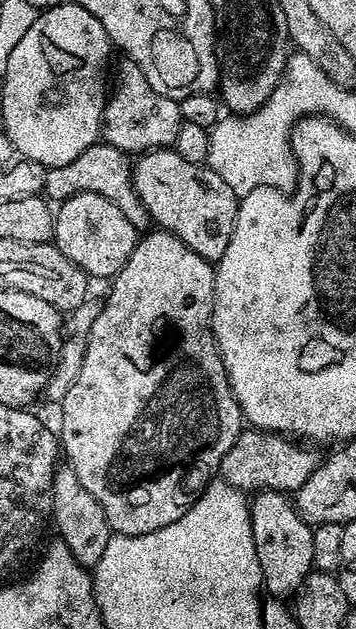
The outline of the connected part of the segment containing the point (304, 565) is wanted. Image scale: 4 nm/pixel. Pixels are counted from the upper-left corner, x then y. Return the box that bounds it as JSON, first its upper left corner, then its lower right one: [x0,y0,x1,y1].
[249,491,314,597]

